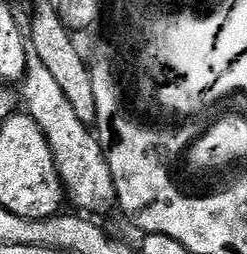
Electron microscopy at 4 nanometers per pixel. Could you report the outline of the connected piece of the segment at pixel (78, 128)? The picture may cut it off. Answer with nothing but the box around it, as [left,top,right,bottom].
[21,34,118,213]

